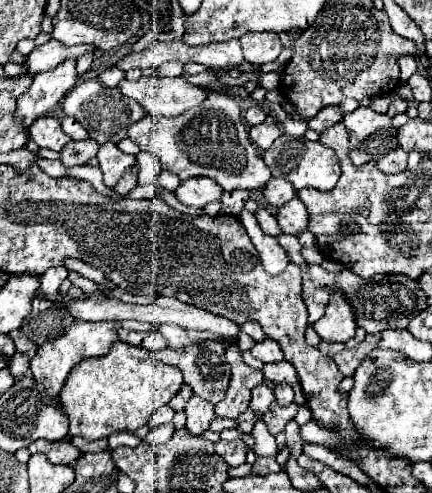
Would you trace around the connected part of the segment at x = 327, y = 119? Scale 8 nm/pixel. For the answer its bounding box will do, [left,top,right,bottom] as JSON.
[308,104,344,132]

